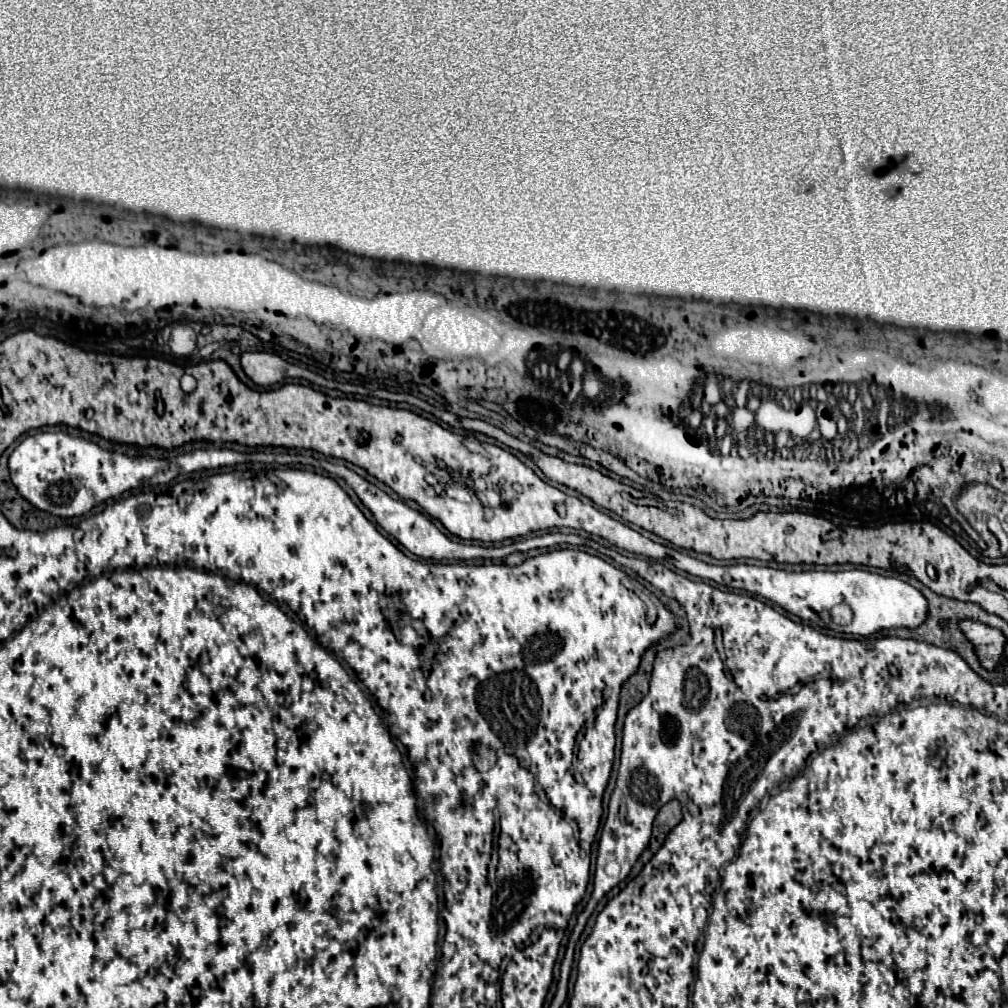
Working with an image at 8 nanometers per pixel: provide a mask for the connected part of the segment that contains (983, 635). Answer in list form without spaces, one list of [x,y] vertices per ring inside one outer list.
[[[971,620],[959,622],[959,628],[973,642],[981,664],[987,670],[993,670],[997,666],[997,662],[1001,660],[1001,650],[1005,646],[1005,636],[995,628],[989,628],[985,624],[971,622]]]

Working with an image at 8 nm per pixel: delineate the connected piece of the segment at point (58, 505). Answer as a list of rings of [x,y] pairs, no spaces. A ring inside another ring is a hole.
[[[39,432],[27,436],[9,456],[9,474],[17,492],[35,508],[61,518],[77,518],[87,514],[97,504],[115,498],[131,489],[167,484],[180,474],[189,474],[207,468],[223,468],[241,462],[265,462],[265,464],[297,464],[305,462],[299,454],[265,454],[265,452],[235,452],[223,450],[194,450],[169,460],[153,458],[129,458],[117,452],[107,452],[97,444],[73,438],[63,432]]]

